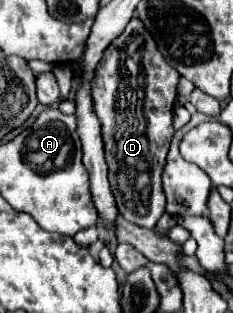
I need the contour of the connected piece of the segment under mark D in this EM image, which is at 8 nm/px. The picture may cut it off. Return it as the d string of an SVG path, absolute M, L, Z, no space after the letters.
M132 18L120 38L108 46L92 80L94 110L102 124L108 180L116 206L126 220L142 228L154 228L166 206L160 176L174 134L172 108L178 78L180 74L158 52L144 24Z

